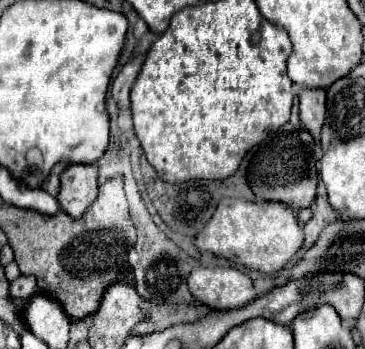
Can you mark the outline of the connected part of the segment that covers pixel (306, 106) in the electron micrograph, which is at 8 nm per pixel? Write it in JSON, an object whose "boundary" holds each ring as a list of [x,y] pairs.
{"boundary":[[[301,89],[299,91],[299,115],[307,131],[319,141],[319,131],[325,121],[325,91],[323,89]]]}

